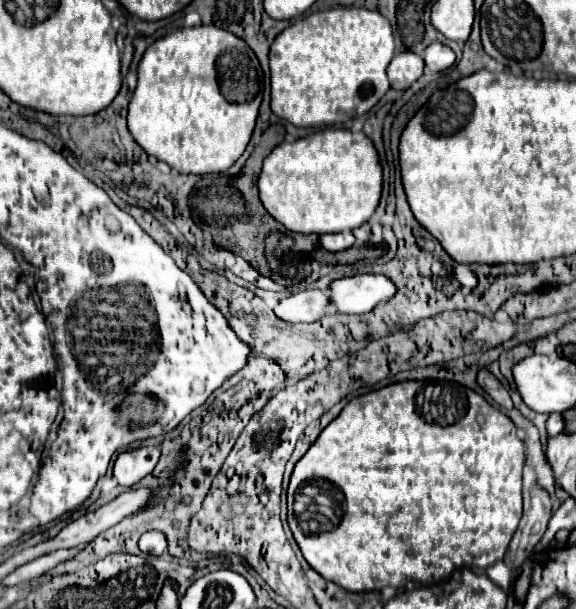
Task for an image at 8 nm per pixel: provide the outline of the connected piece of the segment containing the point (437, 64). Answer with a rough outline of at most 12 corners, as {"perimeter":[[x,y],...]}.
{"perimeter":[[434,42],[424,50],[432,72],[448,70],[456,60],[448,46]]}

